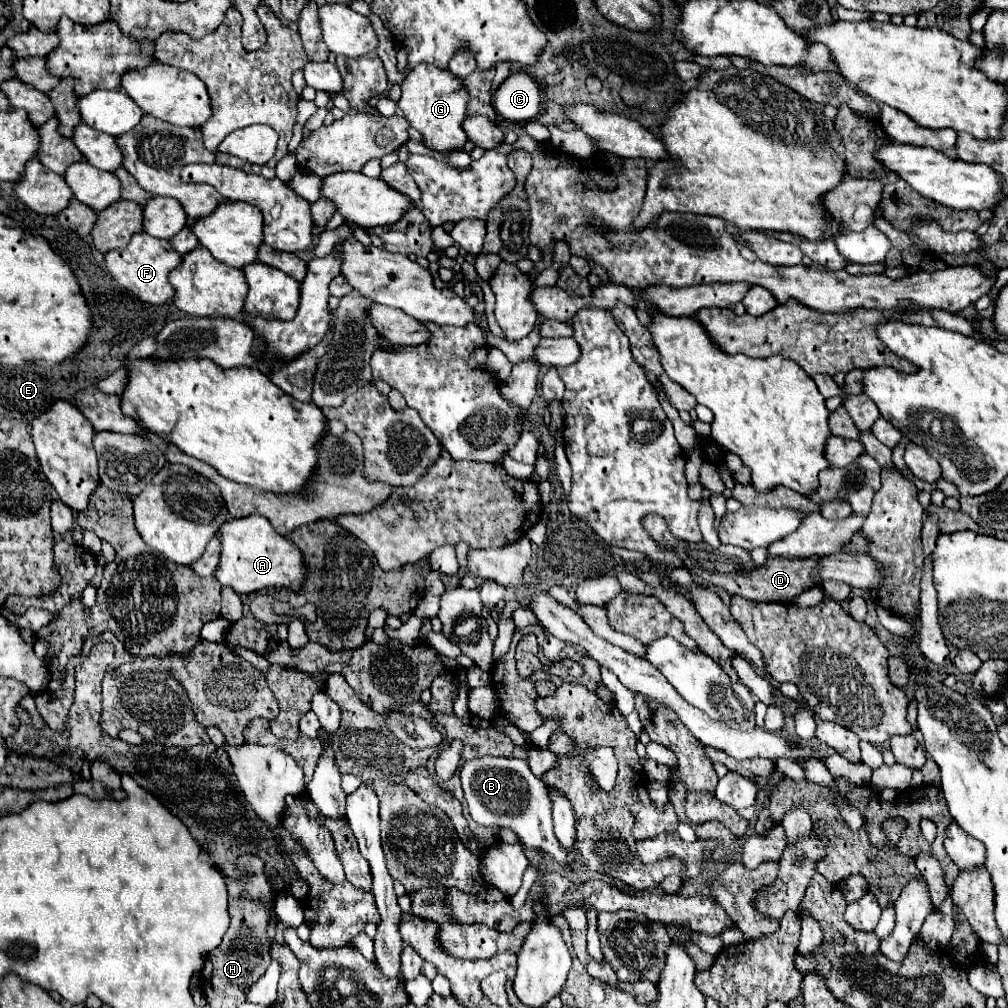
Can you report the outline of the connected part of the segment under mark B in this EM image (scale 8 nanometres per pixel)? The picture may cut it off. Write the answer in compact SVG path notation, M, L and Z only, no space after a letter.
M484 756L464 762L460 776L474 822L482 826L510 828L524 846L548 852L564 866L564 850L560 850L552 830L552 800L548 796L548 786L532 774L526 760Z

